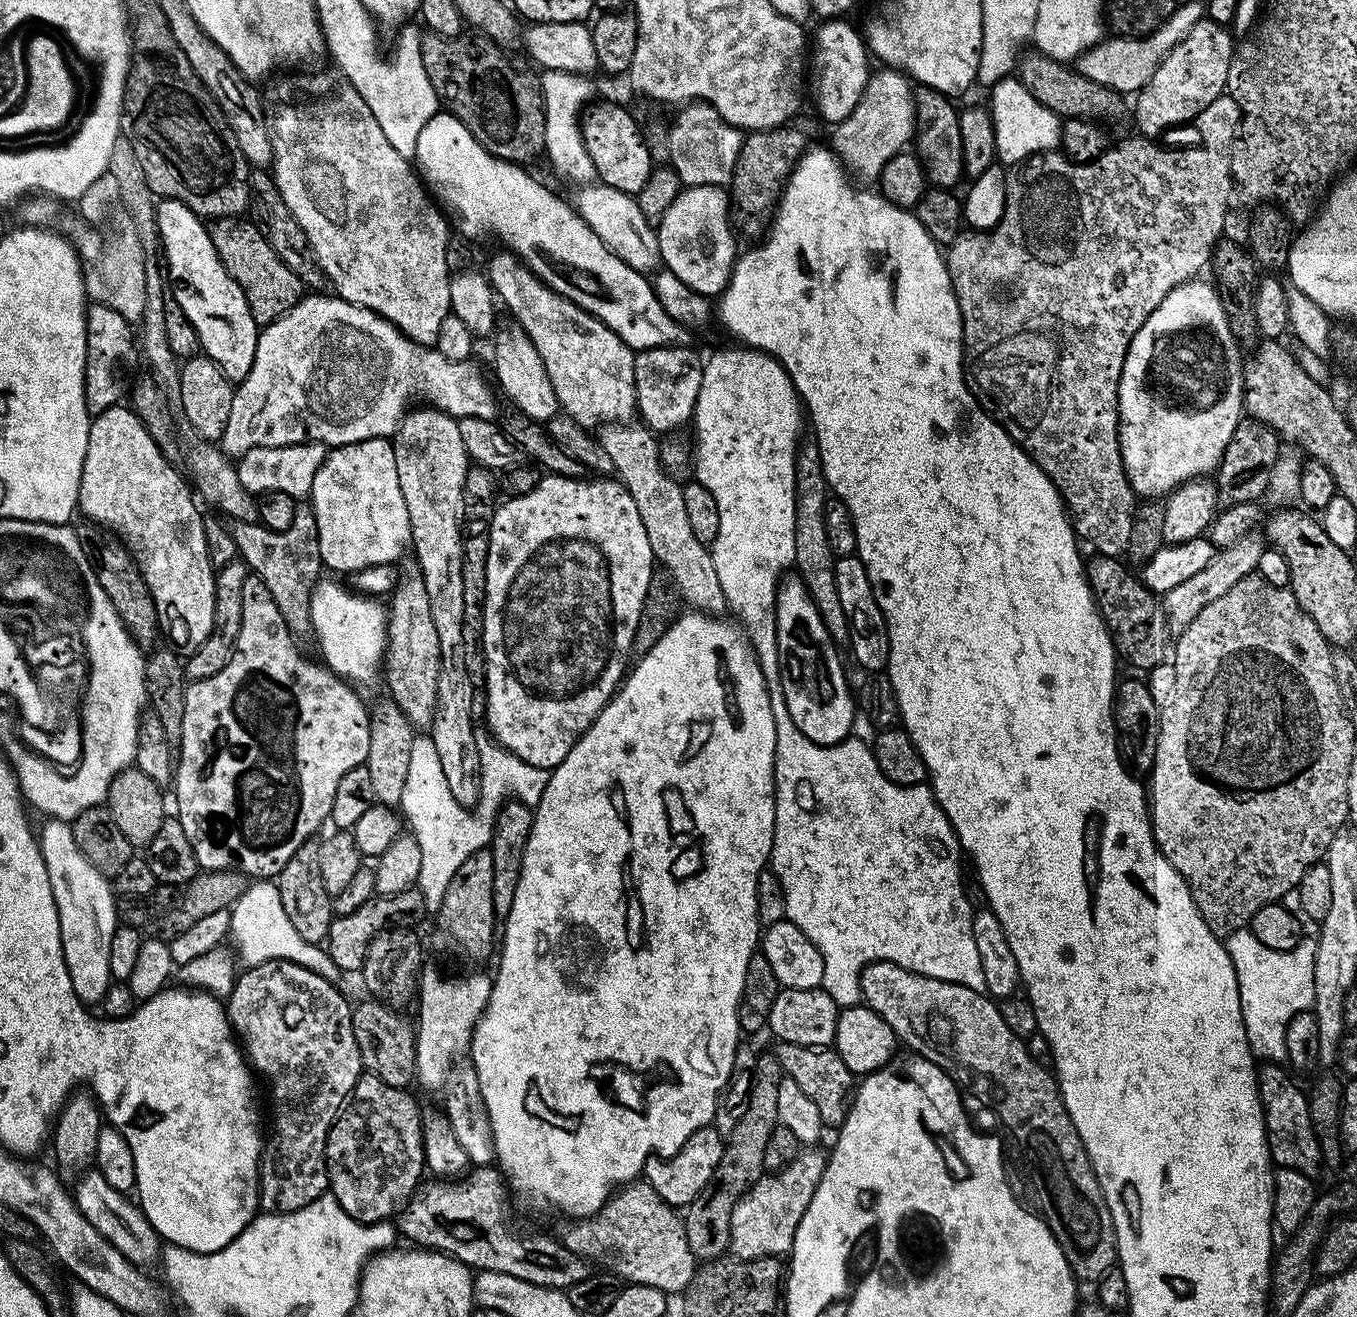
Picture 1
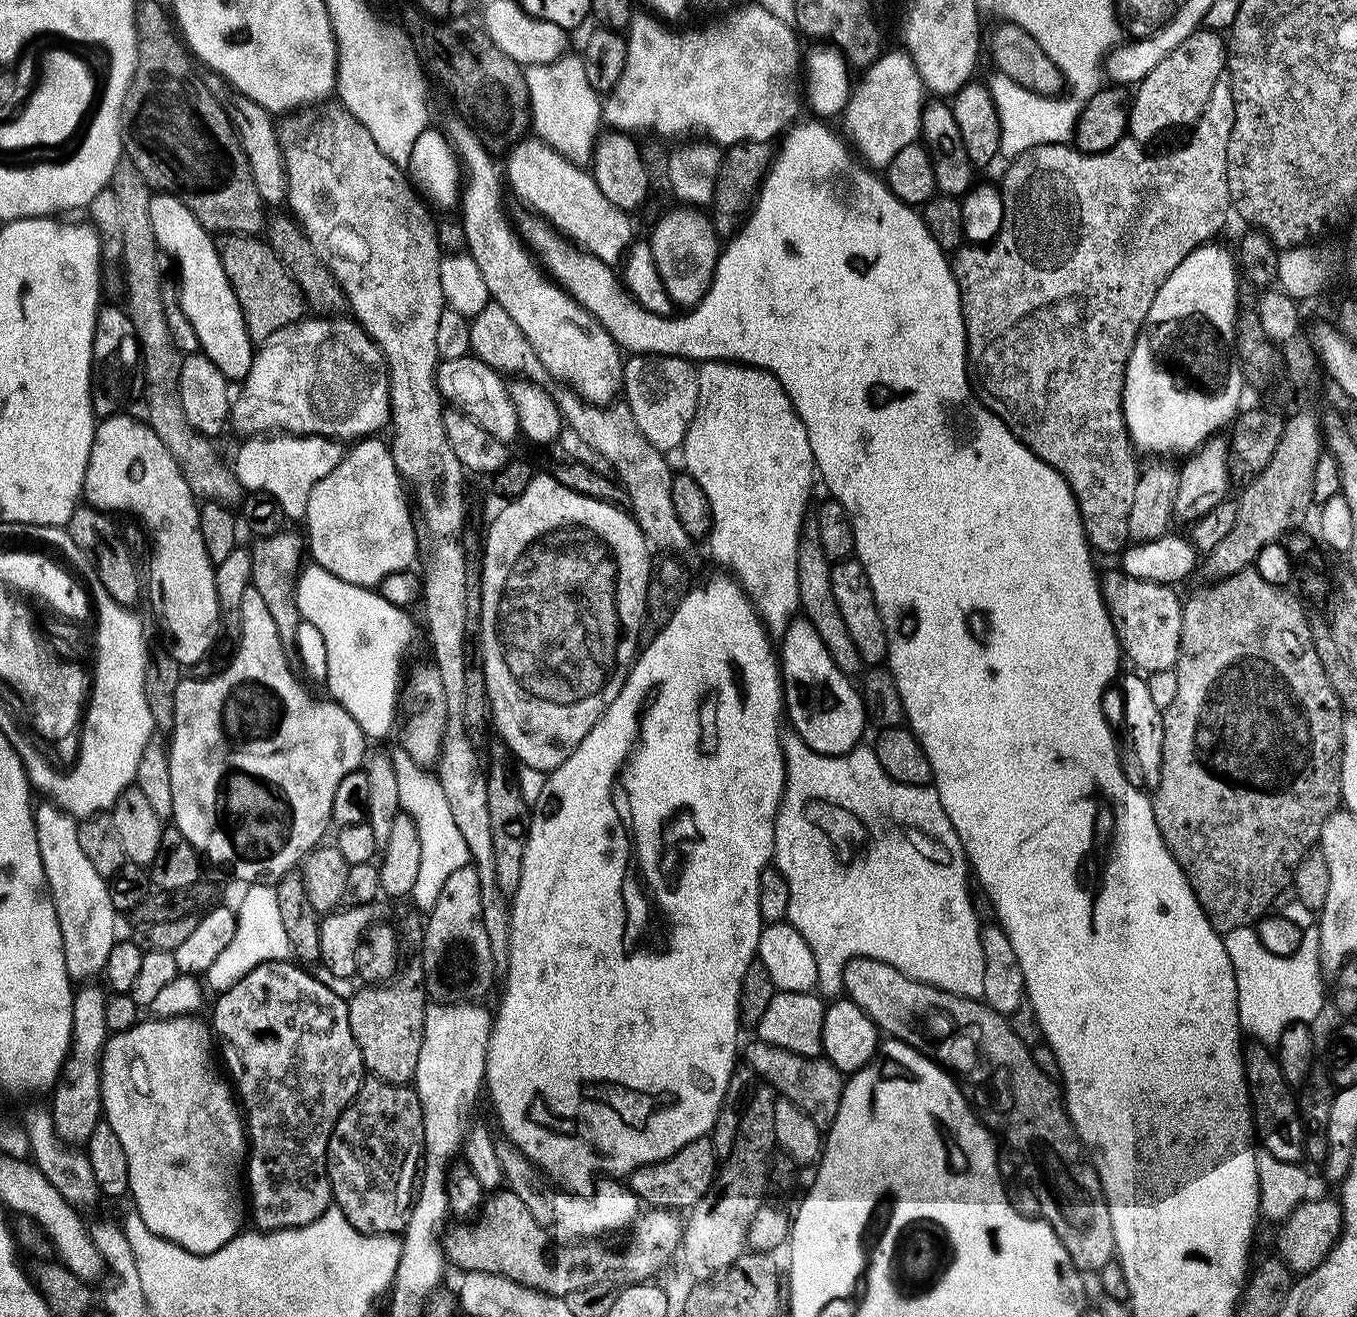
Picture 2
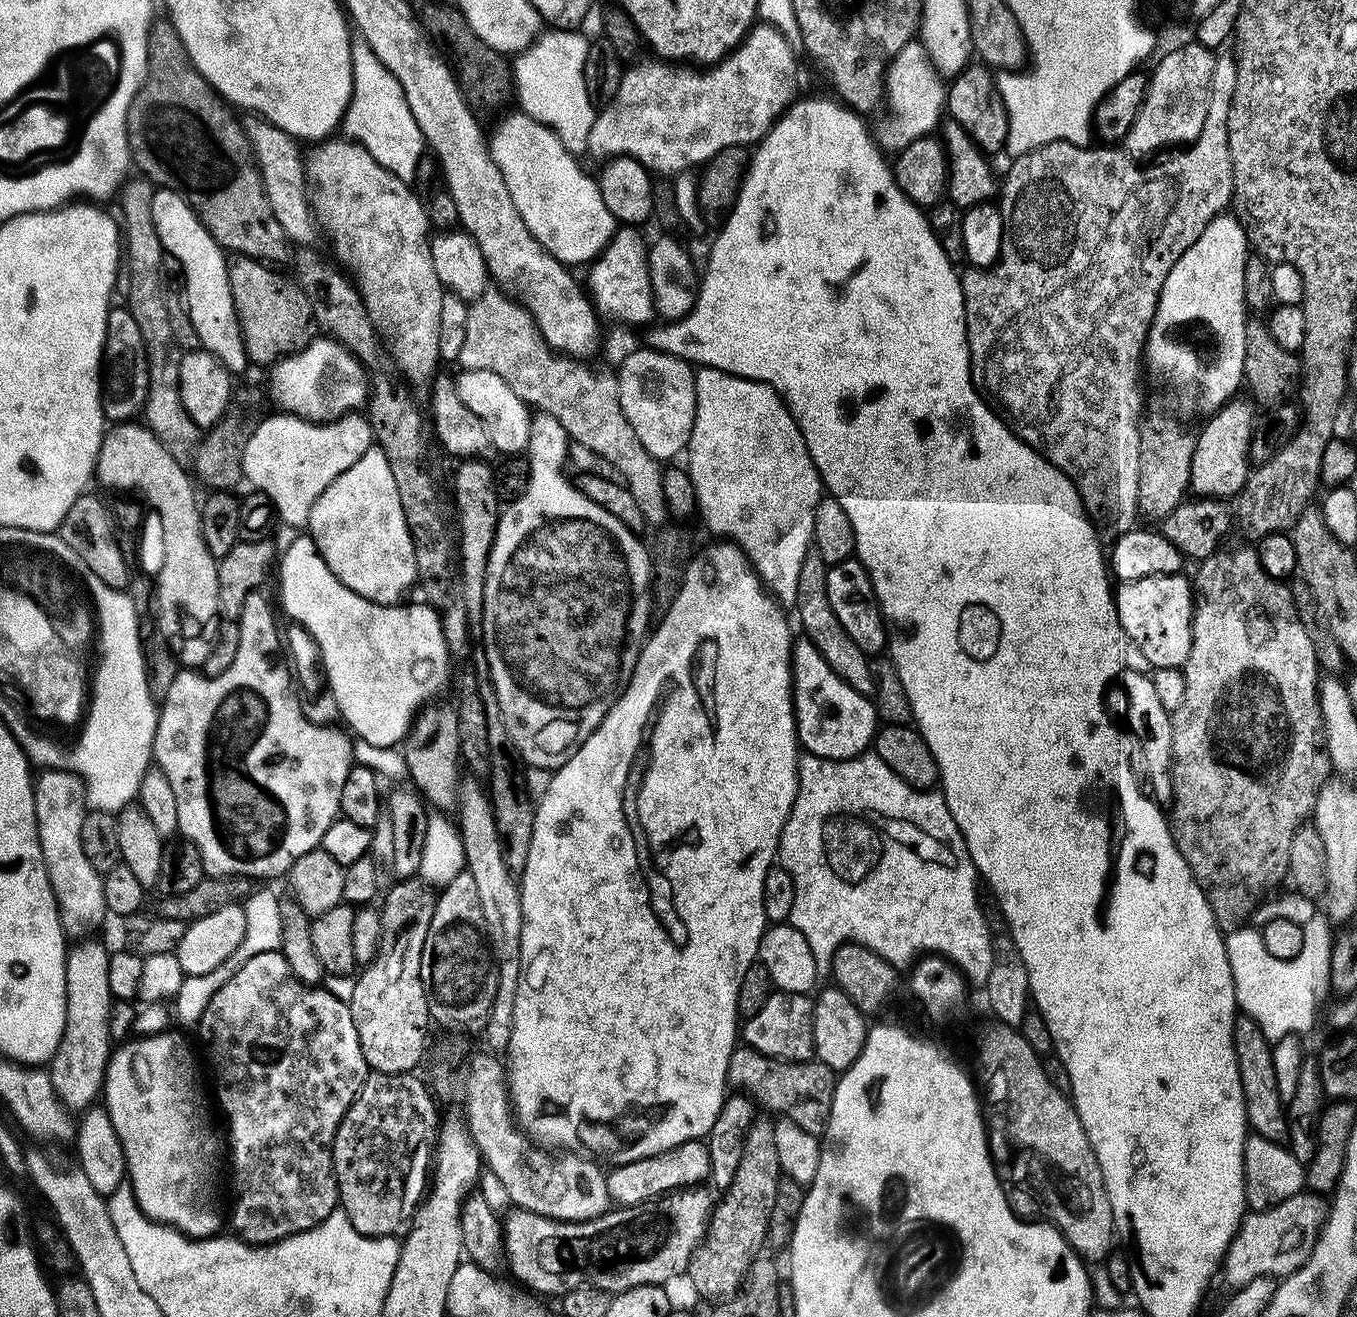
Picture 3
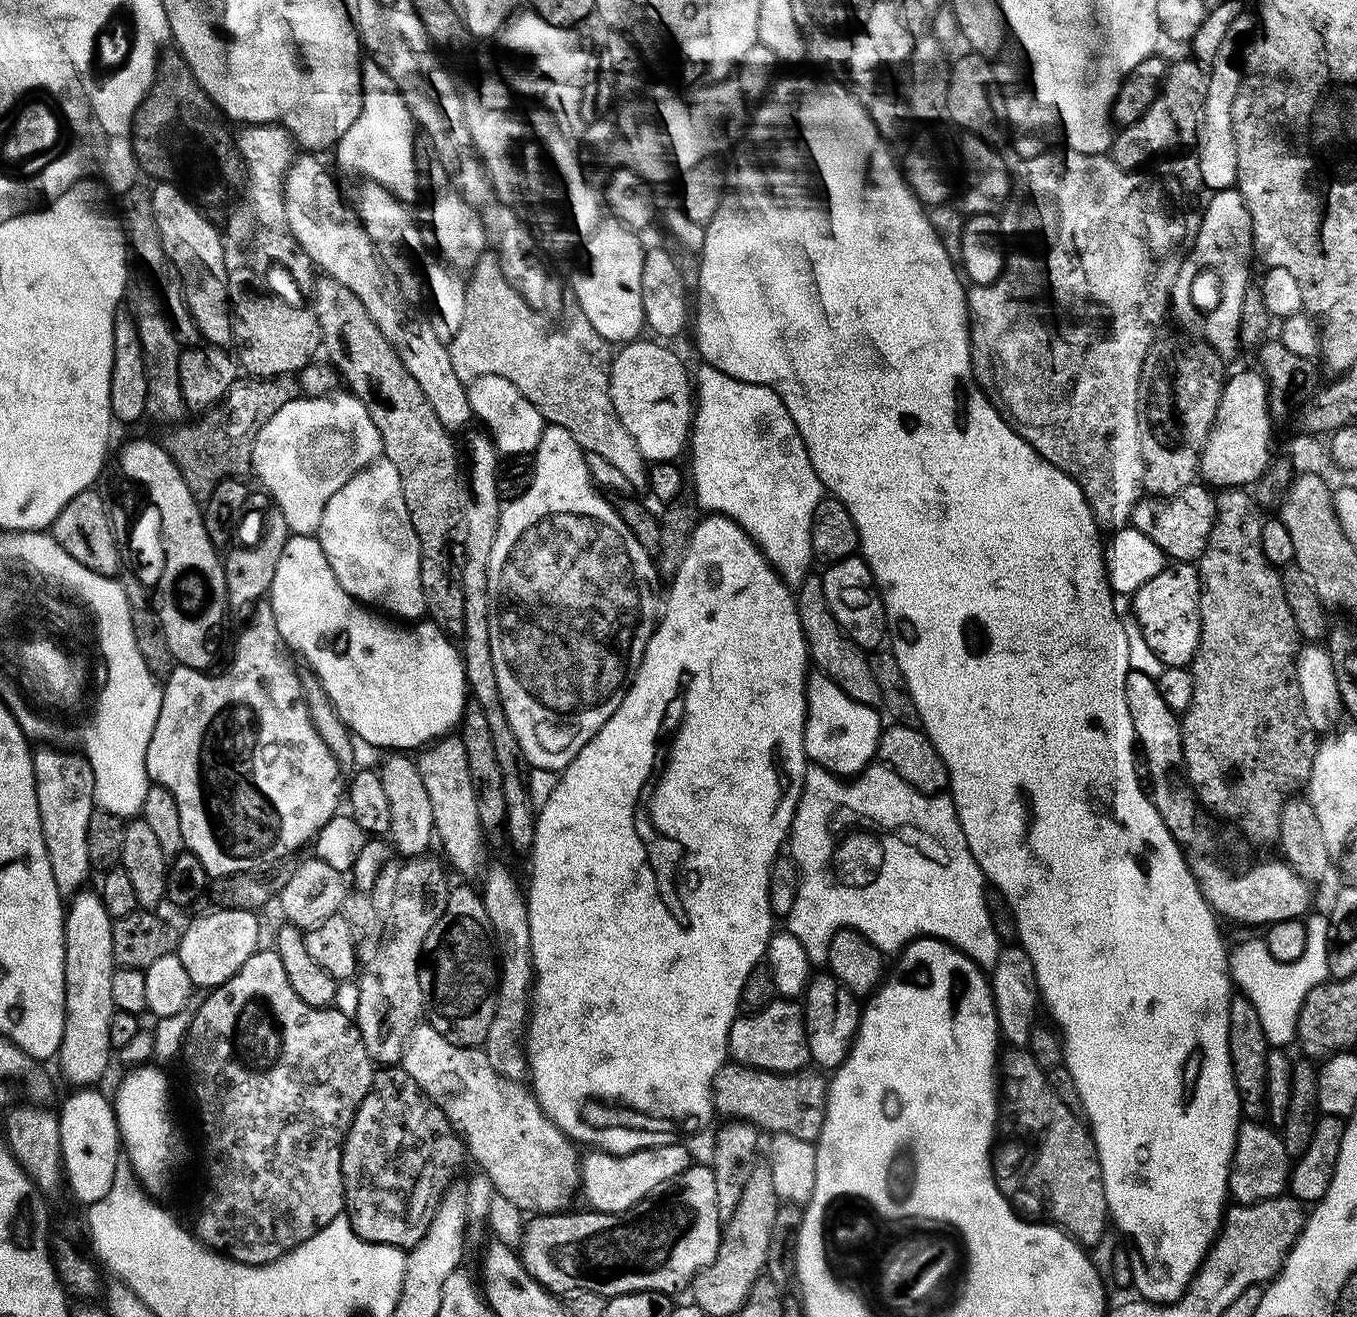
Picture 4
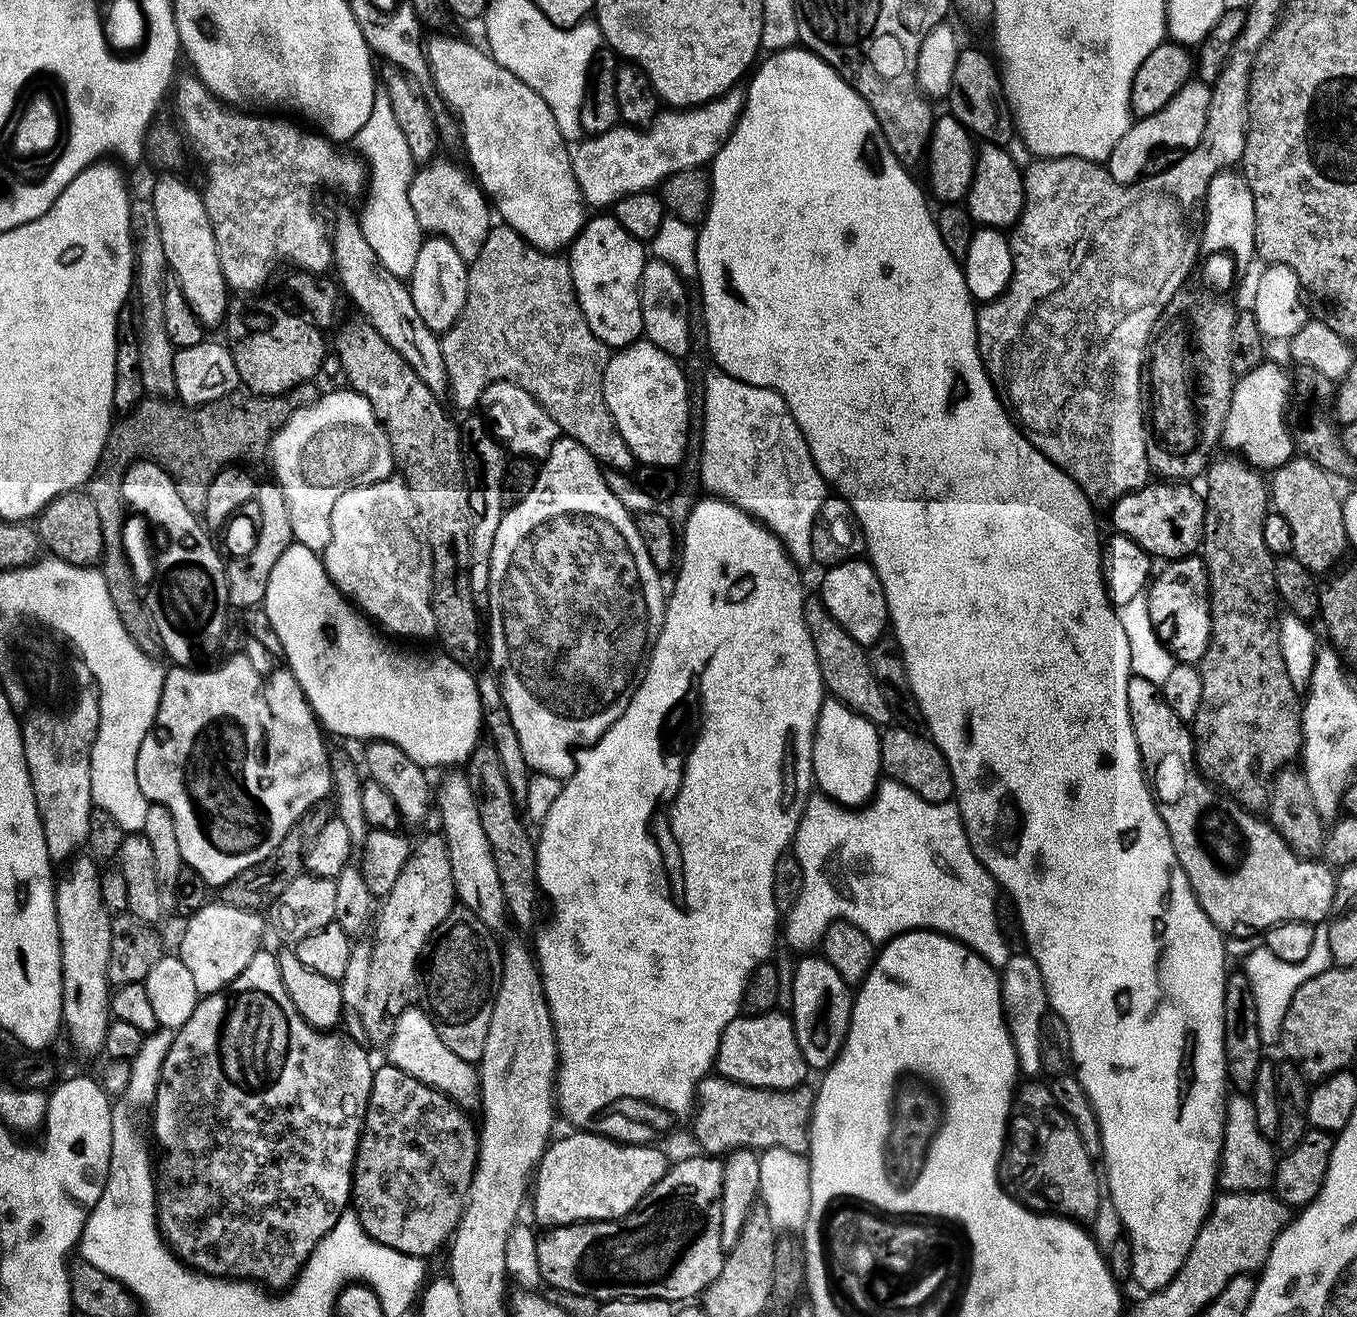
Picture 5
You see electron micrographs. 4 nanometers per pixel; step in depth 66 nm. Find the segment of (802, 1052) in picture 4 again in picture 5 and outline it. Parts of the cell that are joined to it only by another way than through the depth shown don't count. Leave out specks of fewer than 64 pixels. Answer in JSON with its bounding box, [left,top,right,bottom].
[715,1010,810,1090]

